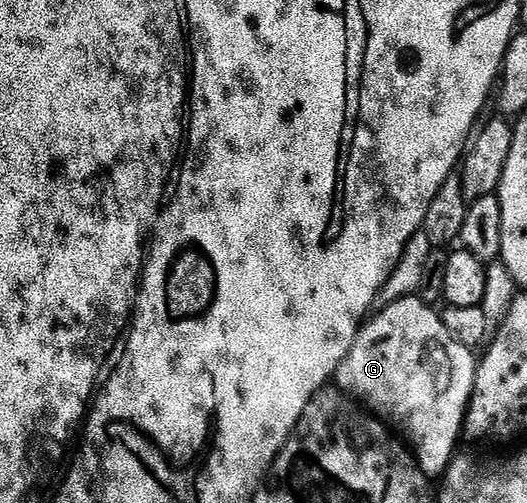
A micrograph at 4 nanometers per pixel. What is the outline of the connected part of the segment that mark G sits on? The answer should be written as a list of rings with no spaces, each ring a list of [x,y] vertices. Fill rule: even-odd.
[[[411,296],[396,300],[391,306],[377,311],[358,331],[352,348],[338,365],[336,386],[342,393],[364,404],[365,409],[377,415],[383,423],[389,424],[395,431],[398,429],[397,433],[405,439],[418,459],[418,467],[426,473],[427,478],[438,480],[445,474],[459,449],[458,437],[461,439],[464,434],[466,410],[470,407],[470,397],[474,391],[475,369],[475,351],[452,340],[452,332],[444,328],[441,313],[431,303]]]

